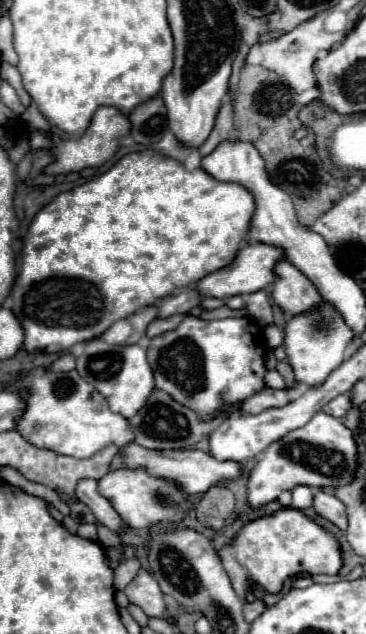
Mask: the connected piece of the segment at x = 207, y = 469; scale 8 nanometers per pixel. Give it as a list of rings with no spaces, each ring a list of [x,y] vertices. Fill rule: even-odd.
[[[133,444],[125,446],[125,466],[145,466],[151,474],[173,478],[187,494],[203,494],[211,486],[217,486],[225,480],[237,480],[243,474],[241,462],[231,462],[231,460],[221,462],[201,450],[147,450],[143,446],[133,446]]]

